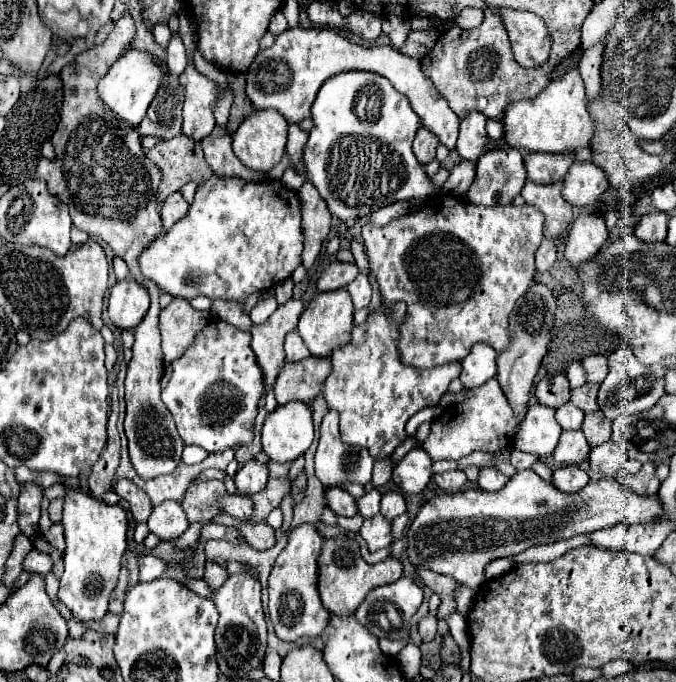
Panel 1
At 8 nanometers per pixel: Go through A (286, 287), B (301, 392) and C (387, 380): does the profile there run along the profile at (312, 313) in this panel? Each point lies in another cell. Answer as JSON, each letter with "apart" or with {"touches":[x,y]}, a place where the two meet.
{"A":"apart","B":{"touches":[319,356]},"C":{"touches":[346,343]}}

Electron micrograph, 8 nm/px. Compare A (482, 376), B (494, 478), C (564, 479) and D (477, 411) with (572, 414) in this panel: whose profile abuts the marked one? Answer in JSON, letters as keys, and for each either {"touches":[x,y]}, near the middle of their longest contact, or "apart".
{"A":"apart","B":"apart","C":"apart","D":"apart"}

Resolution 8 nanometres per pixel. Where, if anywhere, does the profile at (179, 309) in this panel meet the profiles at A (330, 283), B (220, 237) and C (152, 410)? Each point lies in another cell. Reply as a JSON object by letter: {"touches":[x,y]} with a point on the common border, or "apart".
{"A":"apart","B":{"touches":[182,298]},"C":{"touches":[160,338]}}

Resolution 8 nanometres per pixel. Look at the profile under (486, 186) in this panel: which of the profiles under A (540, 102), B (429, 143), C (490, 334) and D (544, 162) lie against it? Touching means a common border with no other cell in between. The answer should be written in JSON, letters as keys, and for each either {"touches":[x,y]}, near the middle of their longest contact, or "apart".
{"A":{"touches":[516,148]},"B":"apart","C":{"touches":[486,205]},"D":{"touches":[524,165]}}

